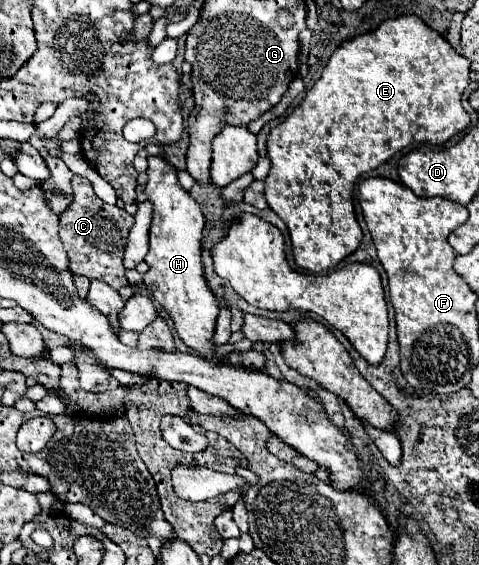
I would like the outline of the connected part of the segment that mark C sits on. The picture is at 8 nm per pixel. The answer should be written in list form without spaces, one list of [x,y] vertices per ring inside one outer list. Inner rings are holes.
[[[76,175],[72,179],[72,189],[74,189],[74,201],[68,205],[64,215],[60,215],[60,239],[64,243],[70,261],[68,269],[88,279],[100,279],[114,289],[128,285],[128,279],[124,277],[122,251],[134,217],[128,215],[124,209],[108,205],[100,197],[96,197],[92,185],[84,177]],[[106,239],[110,239],[112,243]]]

